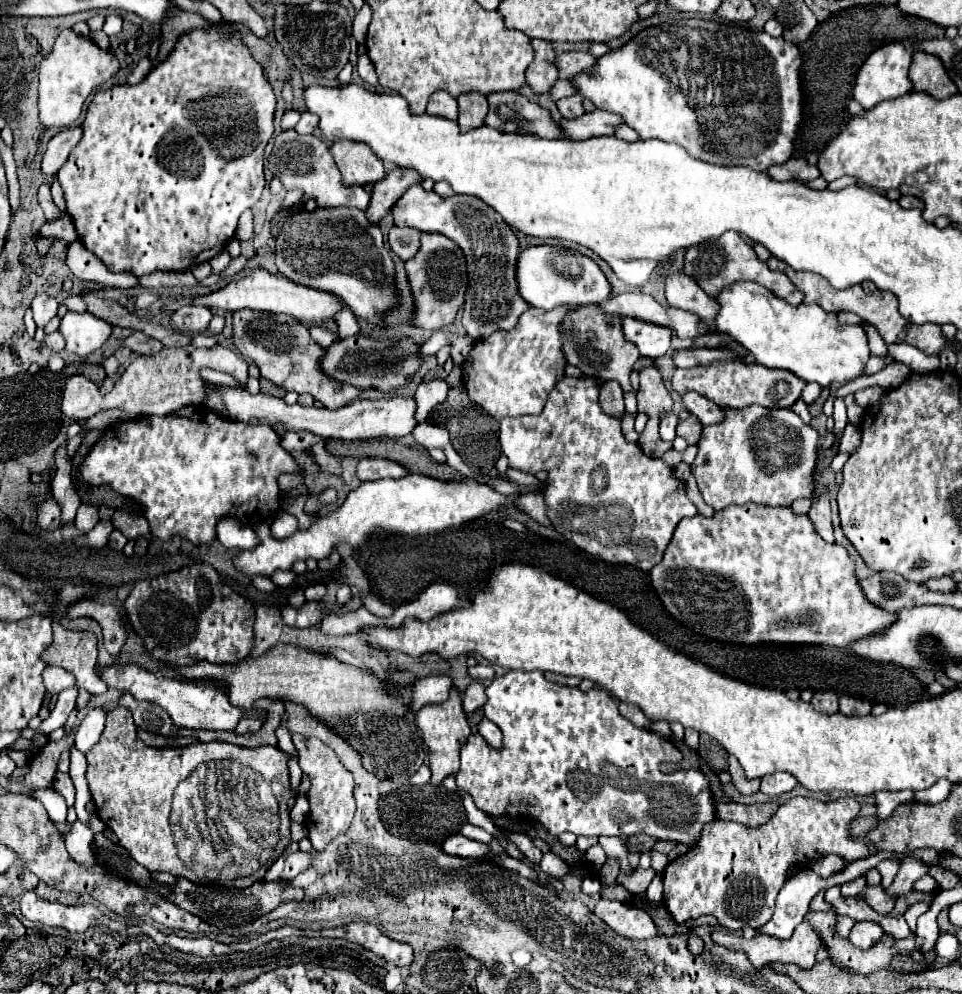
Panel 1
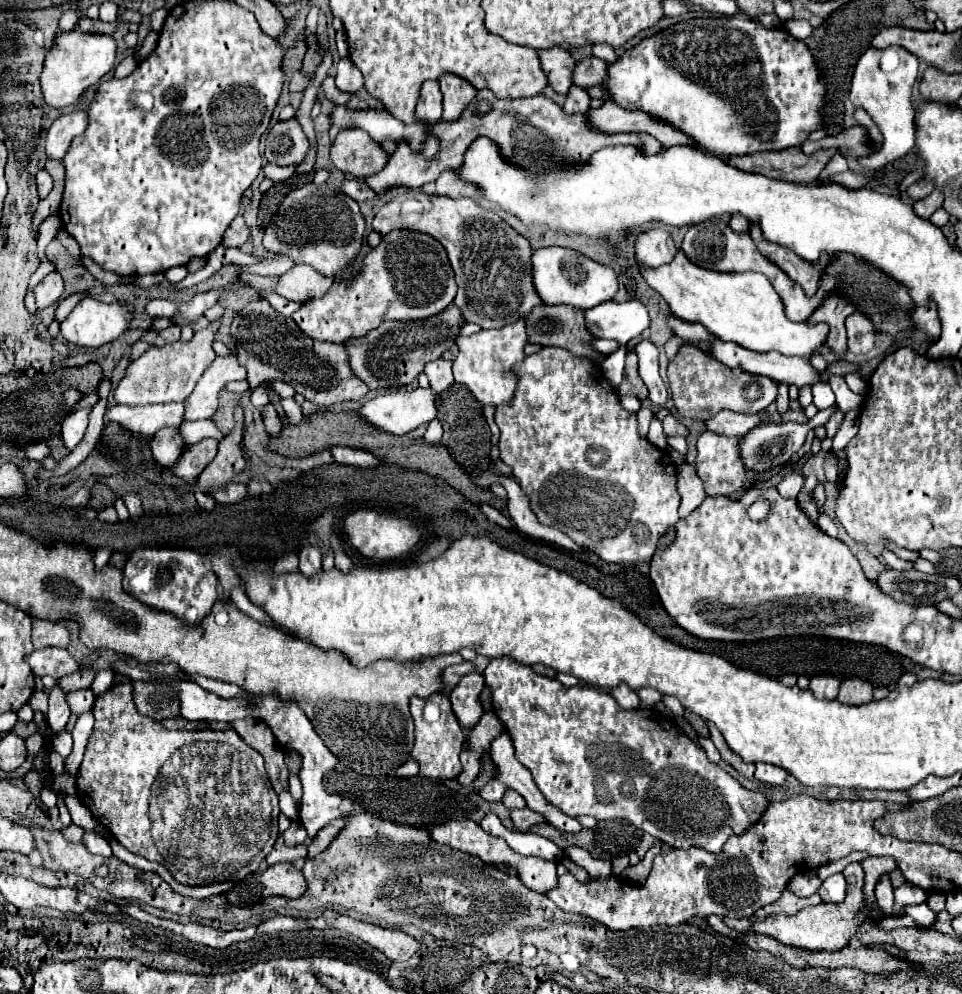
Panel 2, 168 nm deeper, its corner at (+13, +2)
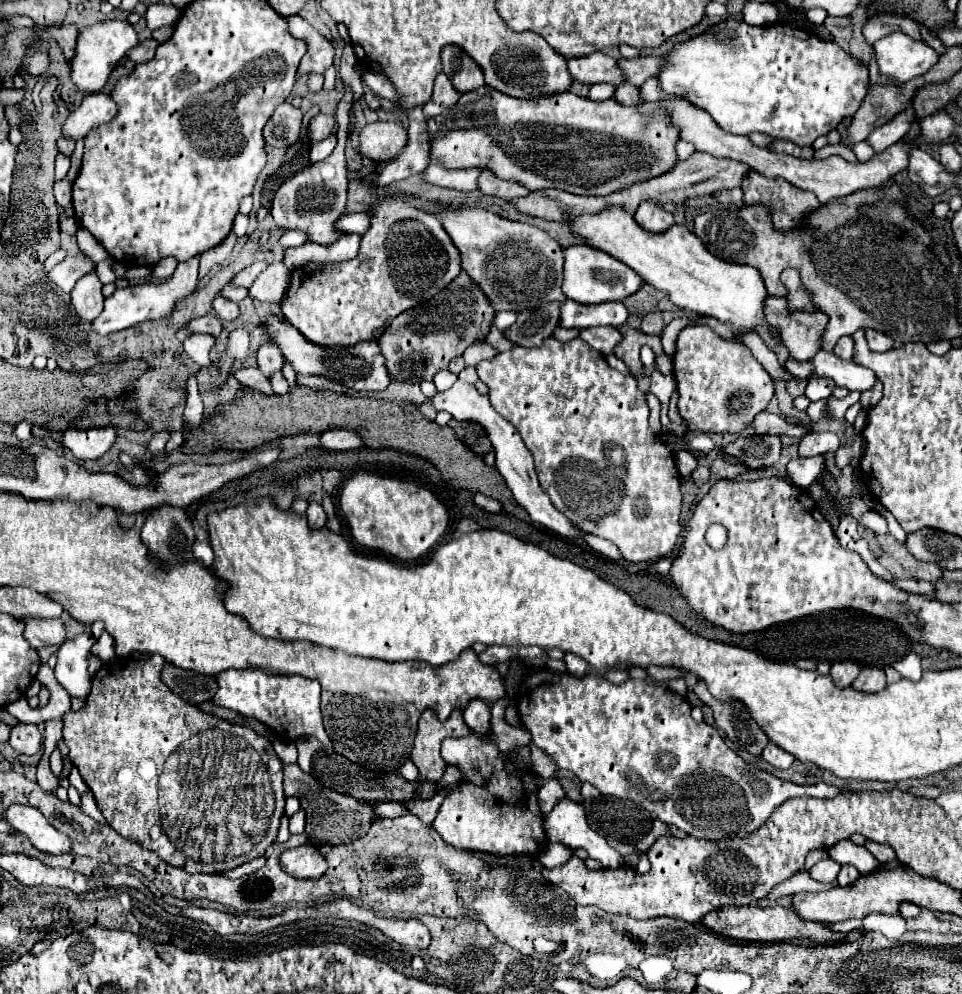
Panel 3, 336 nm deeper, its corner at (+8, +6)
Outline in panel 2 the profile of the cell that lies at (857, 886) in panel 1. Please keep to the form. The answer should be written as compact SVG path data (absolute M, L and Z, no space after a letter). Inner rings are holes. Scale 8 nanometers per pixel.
M854 862L844 868L843 874L847 882L846 898L840 904L832 904L834 916L802 916L802 910L794 916L772 914L762 922L752 926L752 932L772 936L788 946L798 946L804 950L836 950L848 944L848 940L856 934L858 926L868 920L870 906L864 900L864 870L860 862Z

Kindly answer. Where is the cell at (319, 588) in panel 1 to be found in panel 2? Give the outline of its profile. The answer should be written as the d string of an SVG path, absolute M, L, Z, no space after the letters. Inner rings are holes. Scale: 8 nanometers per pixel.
M306 546L300 550L300 572L314 576L322 568L322 552L318 546Z

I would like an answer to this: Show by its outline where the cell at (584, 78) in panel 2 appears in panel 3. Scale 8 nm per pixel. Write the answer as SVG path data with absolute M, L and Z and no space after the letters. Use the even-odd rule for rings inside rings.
M639 56L631 60L619 58L617 68L623 72L625 82L633 86L641 86L647 78L653 76L653 72L657 72L657 68L661 68L661 58L653 58L653 56Z

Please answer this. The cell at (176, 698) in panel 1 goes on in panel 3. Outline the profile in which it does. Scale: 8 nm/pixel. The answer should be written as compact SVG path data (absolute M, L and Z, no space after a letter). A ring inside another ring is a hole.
M225 670L215 680L217 680L217 692L213 696L215 706L223 706L243 716L255 718L267 724L269 728L275 728L275 732L283 732L287 738L315 736L323 744L323 748L329 748L331 742L323 728L319 710L321 686L317 684L317 680L309 680L303 676L265 674L259 670ZM277 726L281 726L281 730L277 730Z

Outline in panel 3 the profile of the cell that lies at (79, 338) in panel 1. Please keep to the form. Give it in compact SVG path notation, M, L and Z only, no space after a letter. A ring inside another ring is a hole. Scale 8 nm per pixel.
M195 256L191 260L185 260L185 262L179 262L175 274L163 284L143 284L143 286L127 286L127 288L115 290L109 298L105 298L103 312L91 322L91 328L97 334L107 336L111 332L131 328L131 326L135 326L139 322L145 322L145 320L161 320L161 318L169 316L173 306L179 300L185 300L195 290L195 286L197 286L197 266L199 266L199 256Z

